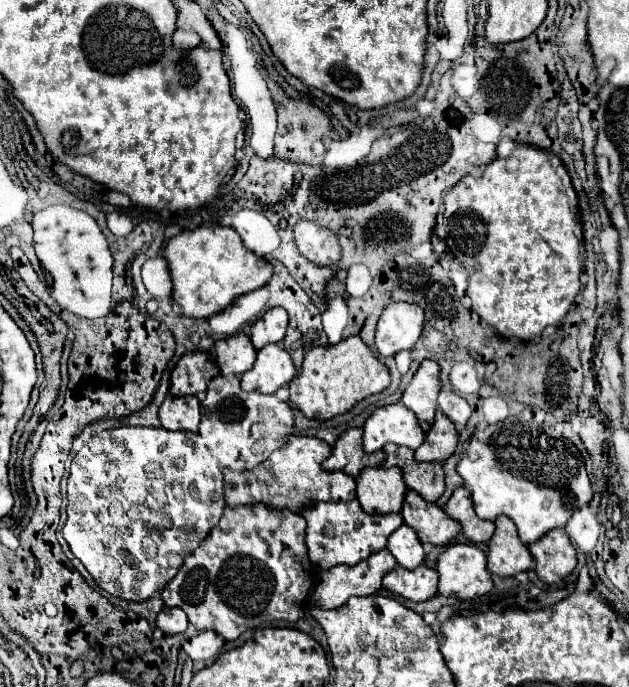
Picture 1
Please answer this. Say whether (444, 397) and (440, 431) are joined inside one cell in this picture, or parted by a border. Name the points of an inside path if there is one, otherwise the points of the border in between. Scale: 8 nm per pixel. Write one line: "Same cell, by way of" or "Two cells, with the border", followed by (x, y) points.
Two cells, with the border (438, 409), (441, 412), (443, 412), (445, 416), (448, 416), (453, 421), (455, 428), (458, 430), (458, 433)

